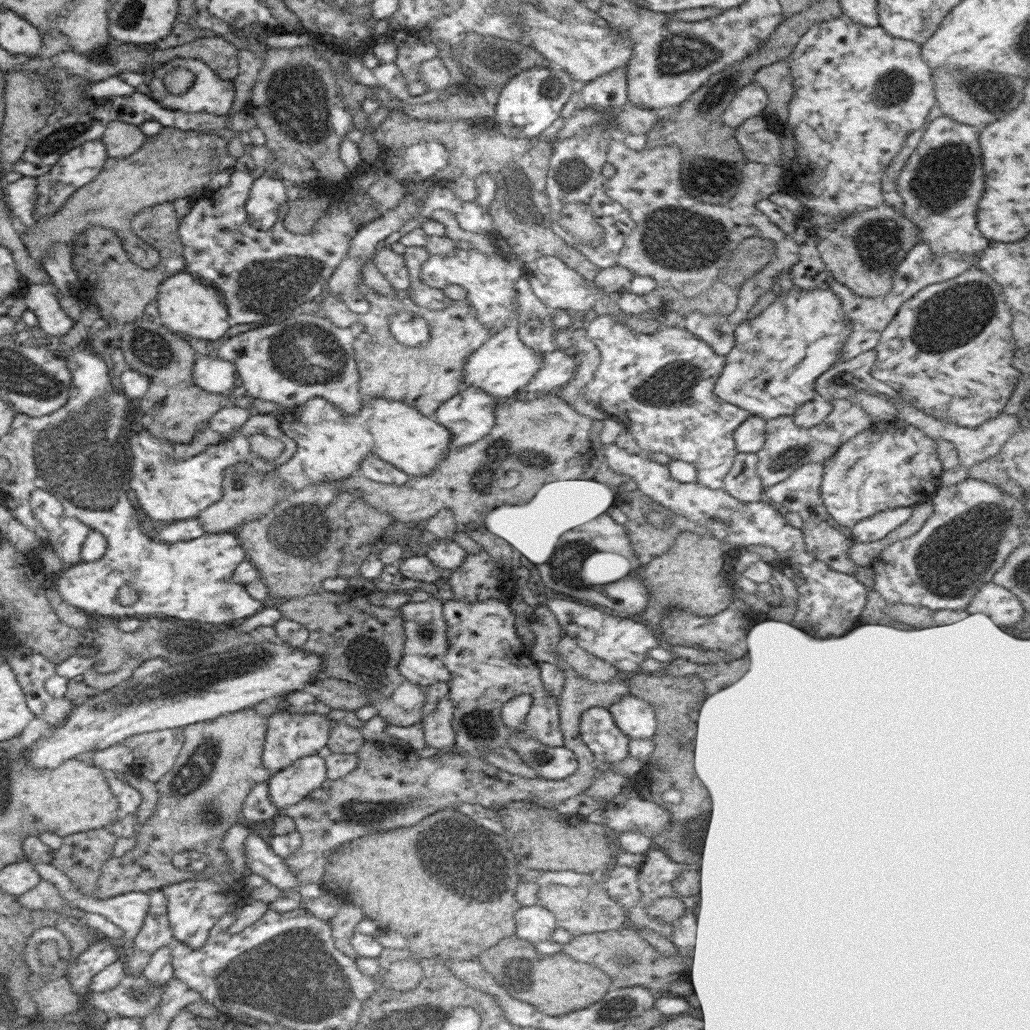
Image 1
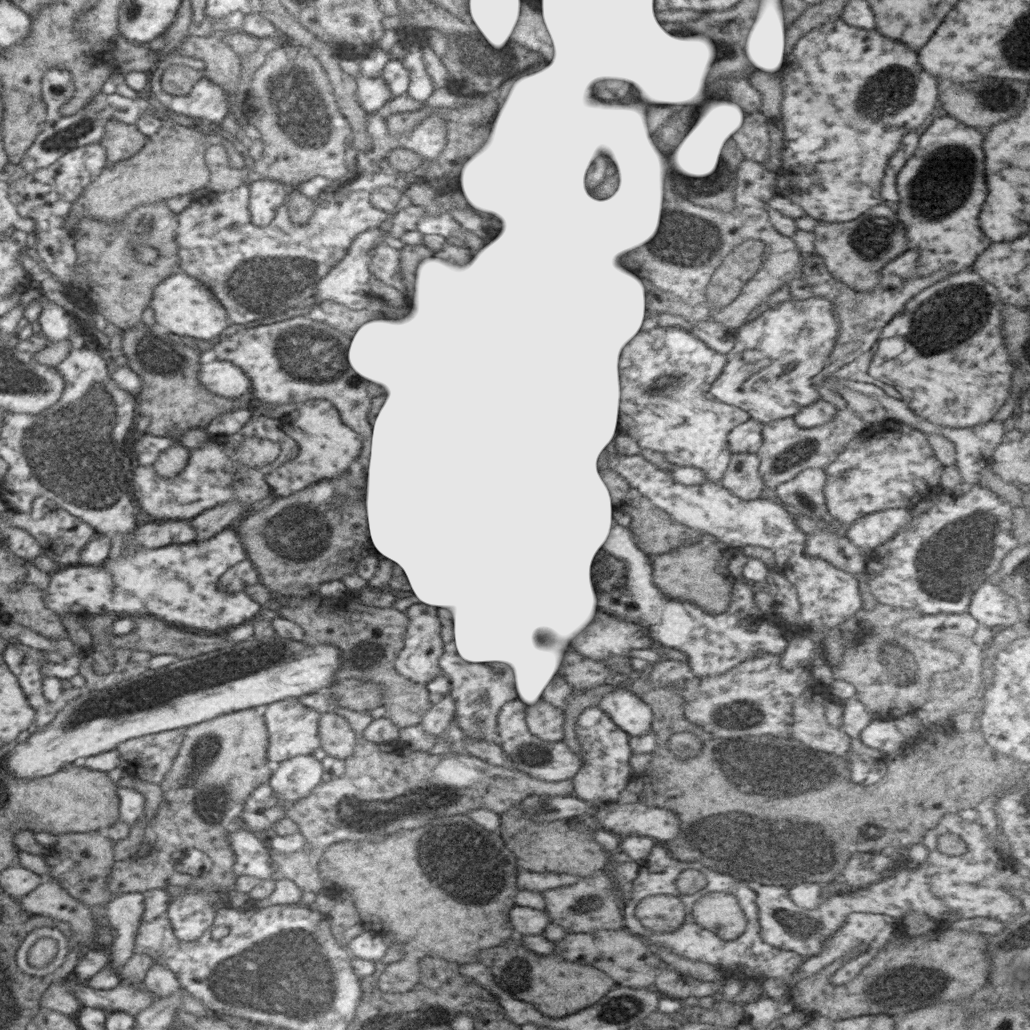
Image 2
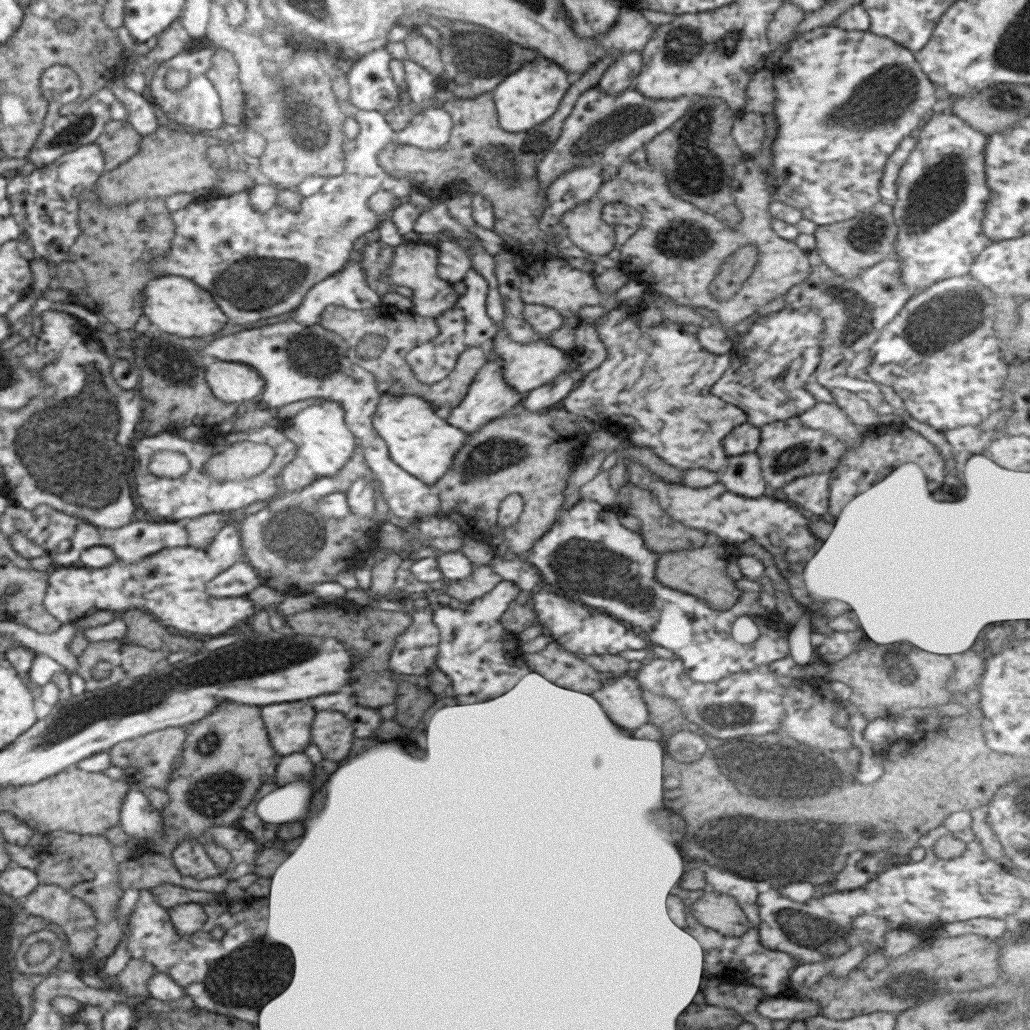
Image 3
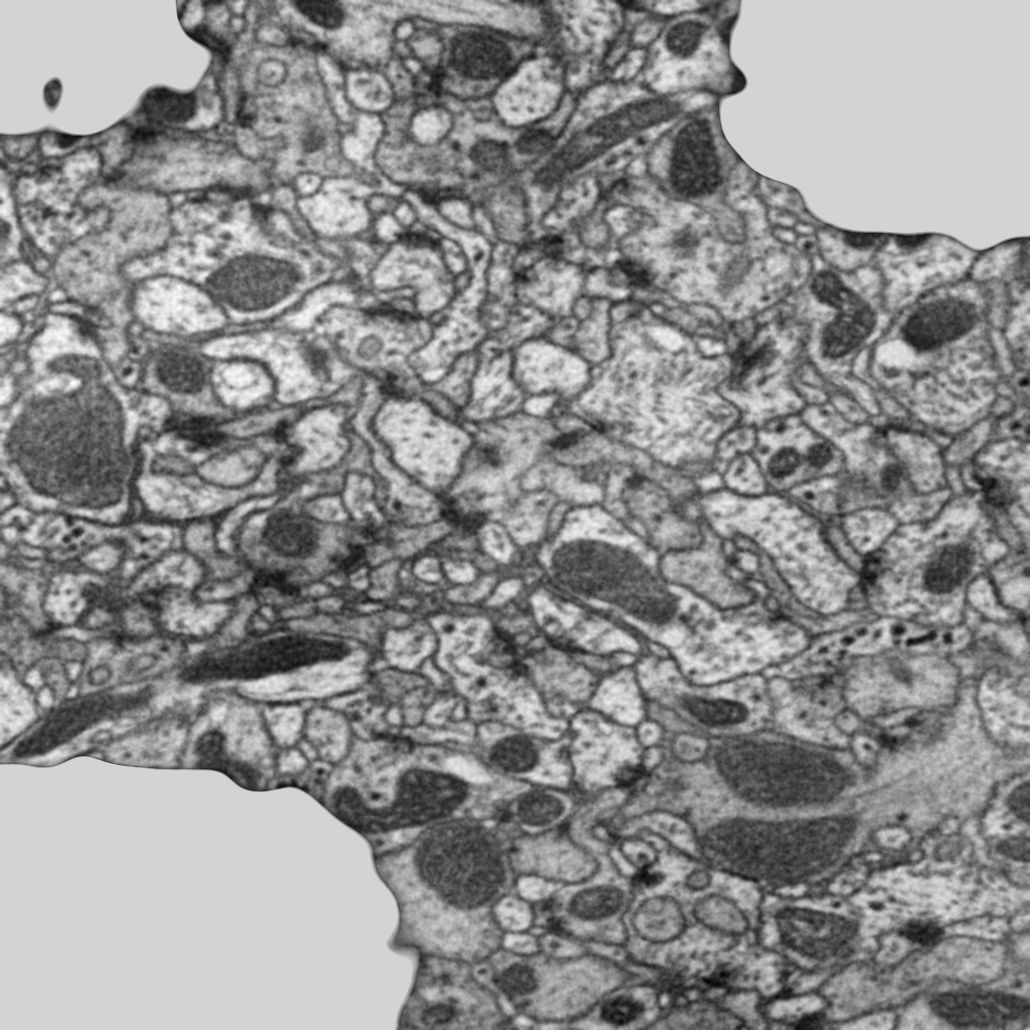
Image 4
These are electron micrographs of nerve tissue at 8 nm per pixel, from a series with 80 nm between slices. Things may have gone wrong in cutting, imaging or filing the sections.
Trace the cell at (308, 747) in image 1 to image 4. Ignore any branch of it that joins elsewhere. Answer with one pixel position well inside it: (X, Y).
(285, 724)

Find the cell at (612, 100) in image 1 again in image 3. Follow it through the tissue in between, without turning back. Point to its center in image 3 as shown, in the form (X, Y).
(618, 77)

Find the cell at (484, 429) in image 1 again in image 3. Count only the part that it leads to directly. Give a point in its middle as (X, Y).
(489, 397)

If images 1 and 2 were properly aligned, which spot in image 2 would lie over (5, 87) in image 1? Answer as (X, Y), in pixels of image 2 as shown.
(5, 87)

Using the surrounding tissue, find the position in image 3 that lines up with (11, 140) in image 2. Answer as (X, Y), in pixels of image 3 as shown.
(11, 140)

